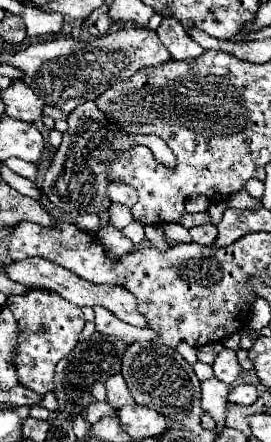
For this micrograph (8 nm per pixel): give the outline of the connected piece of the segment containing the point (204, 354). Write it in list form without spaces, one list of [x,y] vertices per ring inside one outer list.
[[[210,343],[210,345],[204,345],[198,349],[198,361],[206,363],[206,365],[213,365],[216,355],[224,349],[222,343]]]

